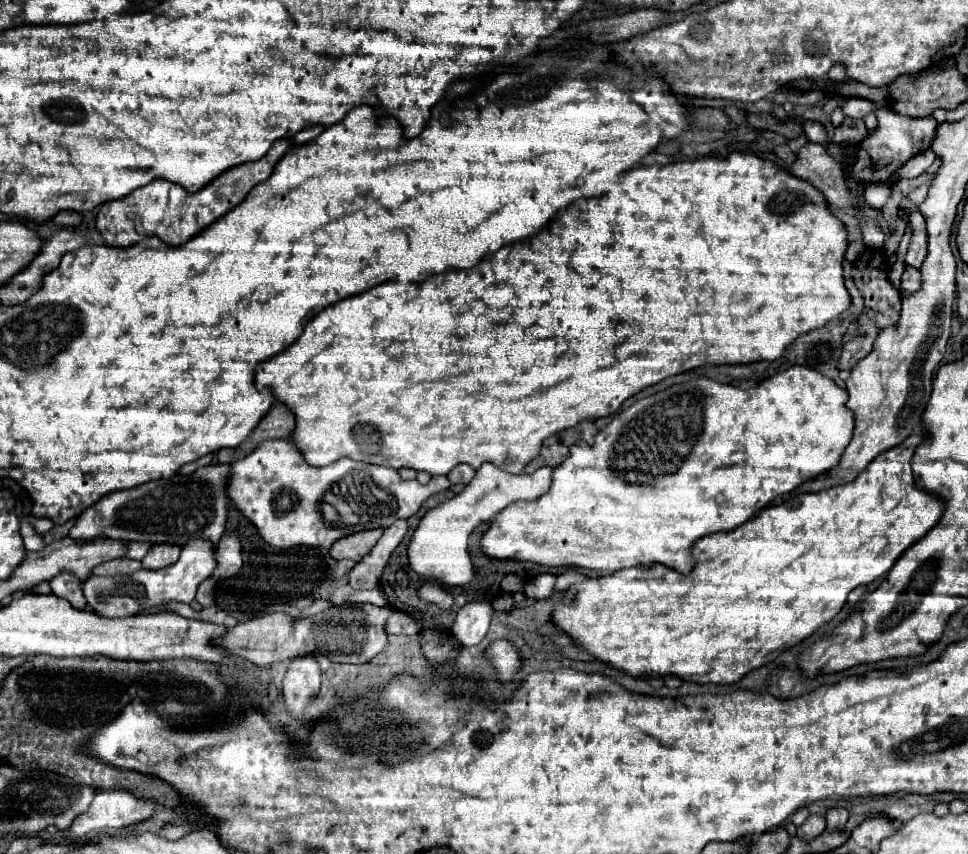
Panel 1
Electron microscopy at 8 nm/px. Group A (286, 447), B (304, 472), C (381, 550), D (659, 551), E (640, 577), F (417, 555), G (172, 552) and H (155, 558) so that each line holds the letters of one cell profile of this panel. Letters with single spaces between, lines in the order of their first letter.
A B
C
D
E
F
G H

